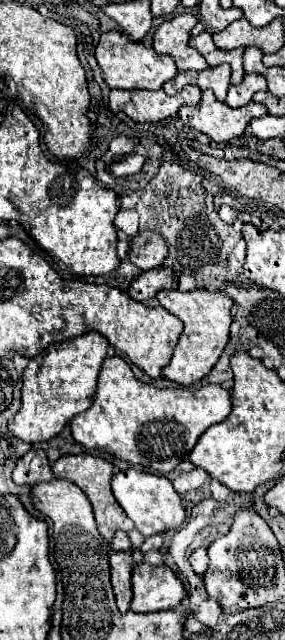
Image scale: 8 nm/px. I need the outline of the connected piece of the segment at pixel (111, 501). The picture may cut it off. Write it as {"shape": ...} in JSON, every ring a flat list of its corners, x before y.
{"shape":[[69,454,69,456,61,456,59,460,53,462,53,474,57,478,75,482,87,494,87,498,93,504,93,514,95,514,99,534,105,540,111,540,117,530,129,532,133,528,131,520,123,512,123,508,119,508,119,502,115,500,113,492,111,492,111,476,113,476,113,464,111,462,107,462,103,458,97,458,97,456,91,456,91,454,75,454,75,456]]}

